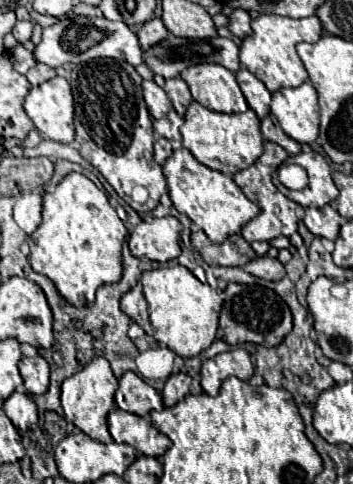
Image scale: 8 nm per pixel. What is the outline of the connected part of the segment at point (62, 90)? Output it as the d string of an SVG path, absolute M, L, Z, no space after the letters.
M61 76L31 88L25 98L25 112L35 128L55 142L73 142L73 94L69 82Z

